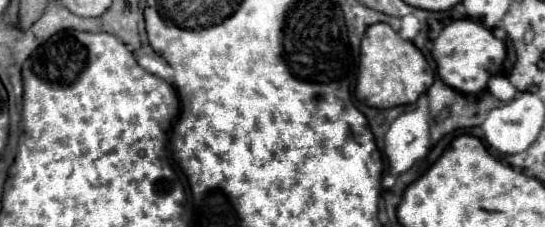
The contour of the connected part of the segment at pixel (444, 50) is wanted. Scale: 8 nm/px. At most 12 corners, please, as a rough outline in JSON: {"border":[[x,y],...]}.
{"border":[[473,19],[433,41],[439,77],[461,93],[499,75],[505,45]]}

